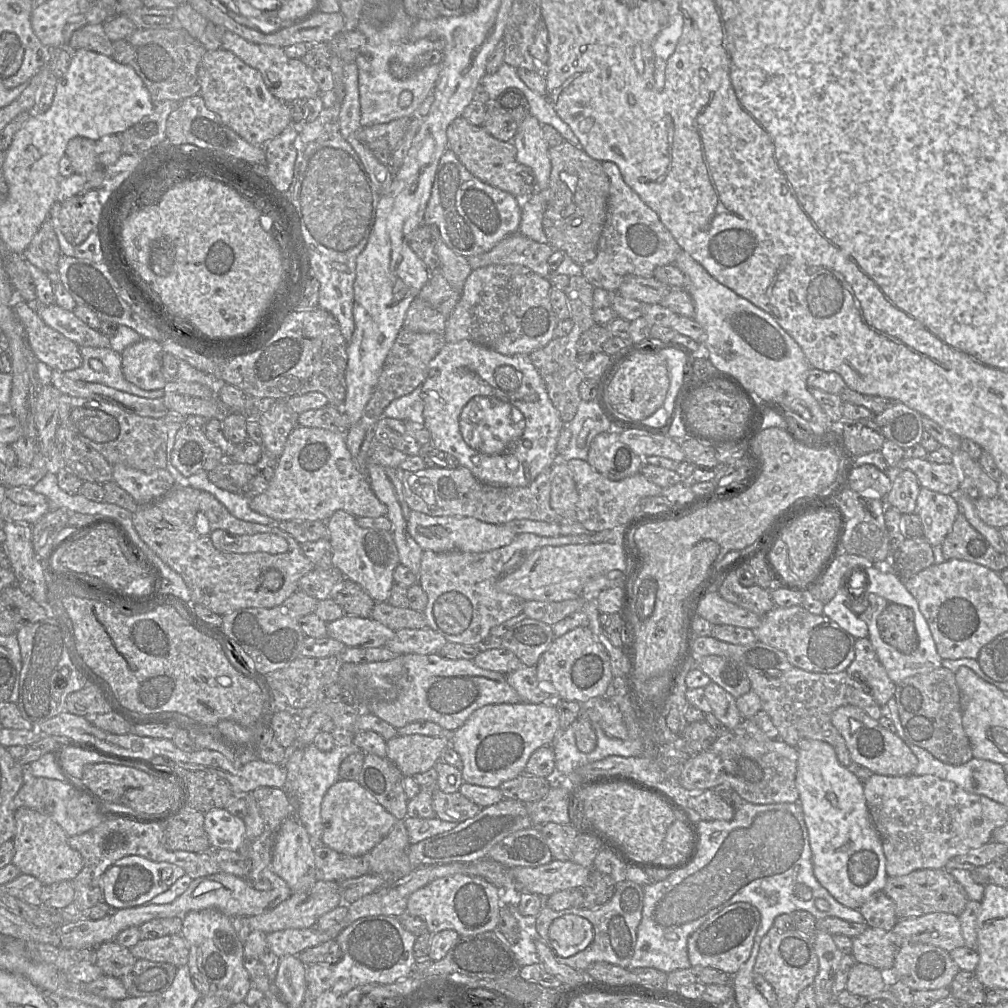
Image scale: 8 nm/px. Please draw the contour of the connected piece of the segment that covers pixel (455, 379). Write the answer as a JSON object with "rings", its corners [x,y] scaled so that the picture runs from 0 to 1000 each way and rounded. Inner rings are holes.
{"rings":[[[465,337],[442,340],[425,362],[424,374],[419,380],[418,394],[421,400],[421,423],[427,429],[429,441],[439,448],[449,451],[456,462],[465,465],[470,473],[478,479],[496,483],[521,483],[529,478],[537,468],[547,464],[555,456],[553,438],[557,426],[563,421],[558,418],[555,409],[548,401],[541,381],[526,357],[526,352],[511,351],[503,353]]]}

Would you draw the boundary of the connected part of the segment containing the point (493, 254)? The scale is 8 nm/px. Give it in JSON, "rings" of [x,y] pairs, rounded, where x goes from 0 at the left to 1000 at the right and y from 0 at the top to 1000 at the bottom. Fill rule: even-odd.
{"rings":[[[513,230],[500,236],[485,249],[463,257],[468,268],[485,263],[513,262],[544,276],[544,257],[549,249],[546,242],[535,241]]]}

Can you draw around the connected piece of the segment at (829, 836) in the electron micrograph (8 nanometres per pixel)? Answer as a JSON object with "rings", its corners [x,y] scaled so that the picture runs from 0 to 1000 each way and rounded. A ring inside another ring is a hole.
{"rings":[[[795,734],[790,743],[790,781],[806,844],[807,865],[812,875],[835,898],[852,902],[865,887],[877,882],[881,868],[875,834],[857,789],[856,776],[831,754],[827,742],[813,734]]]}

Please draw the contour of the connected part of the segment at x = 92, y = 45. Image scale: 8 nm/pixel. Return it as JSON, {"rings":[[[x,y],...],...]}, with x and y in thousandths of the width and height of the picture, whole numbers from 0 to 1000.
{"rings":[[[85,25],[75,30],[66,43],[69,51],[85,49],[102,54],[107,57],[112,55],[112,42],[106,37],[103,25]]]}

